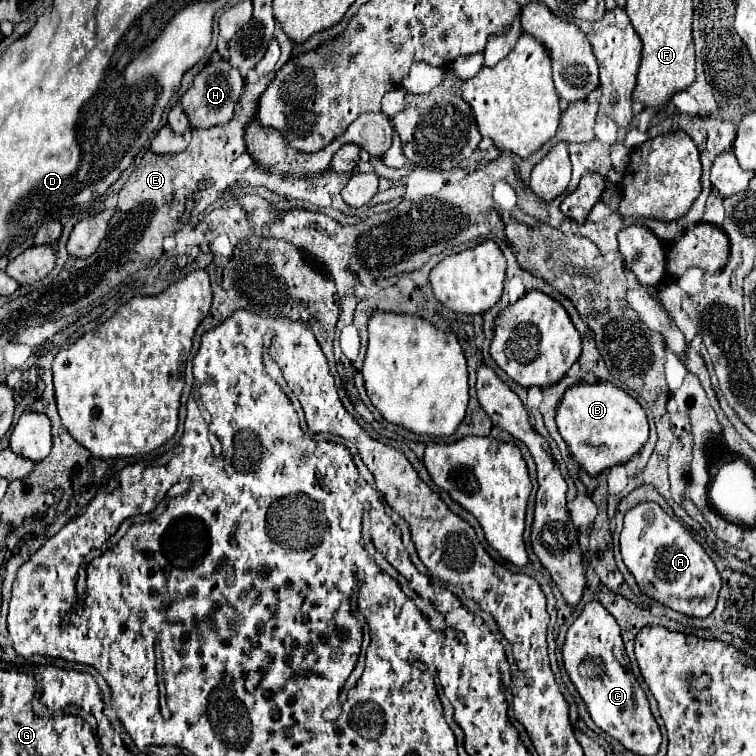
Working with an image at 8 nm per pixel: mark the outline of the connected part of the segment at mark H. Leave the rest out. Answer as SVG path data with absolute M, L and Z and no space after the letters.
M228 61L208 63L194 77L194 83L184 93L184 97L180 99L180 105L184 107L184 113L188 115L192 129L208 129L208 127L214 127L214 125L224 125L232 119L234 107L238 105L242 91L244 91L244 79Z

